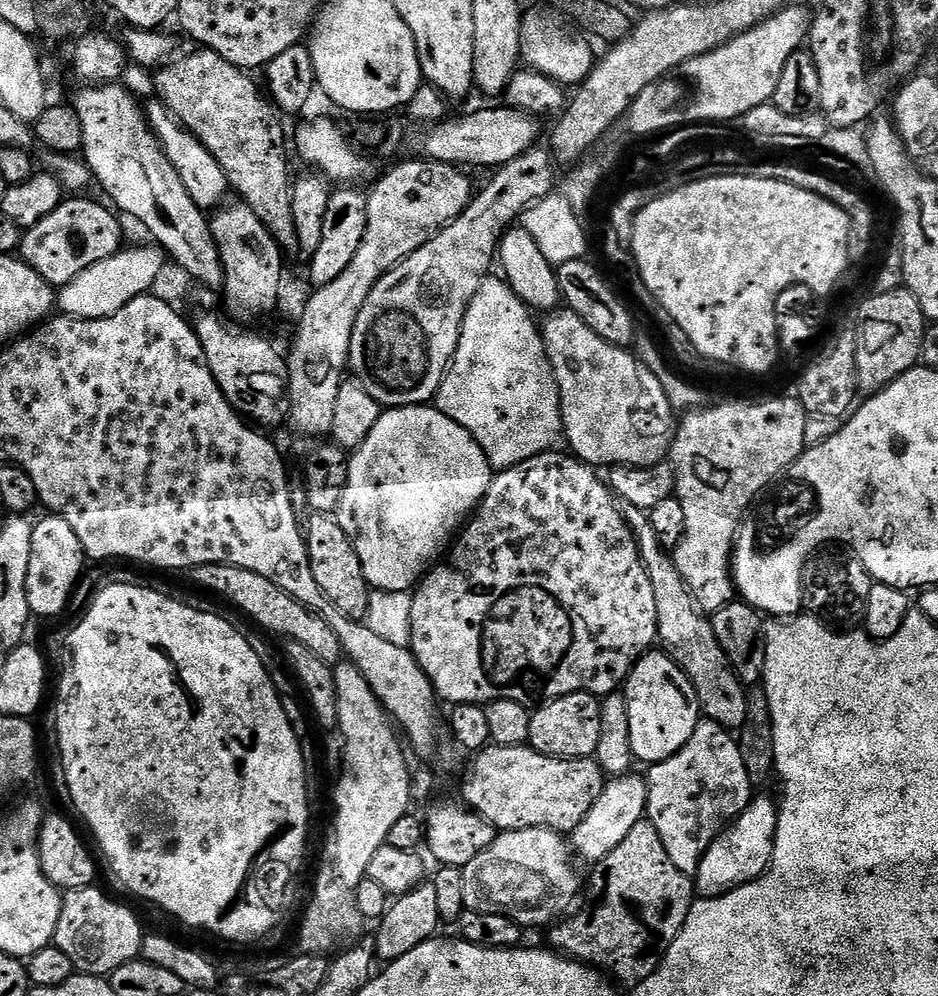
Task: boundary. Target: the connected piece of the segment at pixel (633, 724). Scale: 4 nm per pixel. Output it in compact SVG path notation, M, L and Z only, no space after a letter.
M652 650L644 655L632 668L626 681L626 695L628 697L628 709L630 710L630 746L633 757L637 761L645 760L645 765L651 766L678 754L686 742L694 734L699 726L702 713L700 703L694 694L694 686L690 686L690 678L682 674L682 670L663 651Z

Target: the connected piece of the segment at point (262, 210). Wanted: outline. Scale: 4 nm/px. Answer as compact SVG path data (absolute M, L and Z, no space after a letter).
M196 51L200 52L192 52L181 60L173 59L155 73L159 103L218 158L218 166L222 166L231 191L235 195L237 192L240 195L237 197L258 214L281 249L299 249L292 213L293 181L290 176L288 180L288 152L284 149L281 117L262 92L260 97L245 69L226 62L216 52Z

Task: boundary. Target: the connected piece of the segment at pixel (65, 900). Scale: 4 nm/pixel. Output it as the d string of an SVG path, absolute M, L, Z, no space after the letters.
M93 886L63 893L54 947L70 958L77 973L107 978L114 970L118 970L118 966L126 966L126 962L140 956L146 929L126 905L111 900L98 889Z

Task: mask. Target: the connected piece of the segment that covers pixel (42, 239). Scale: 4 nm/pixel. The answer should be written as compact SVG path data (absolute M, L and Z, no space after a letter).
M84 198L61 199L54 211L46 214L42 222L27 229L20 238L19 259L25 260L35 272L42 274L45 282L56 290L78 278L78 274L94 266L94 262L102 262L102 258L110 258L121 251L125 243L124 232L116 221L117 213L107 203L104 205L96 200L80 199Z

